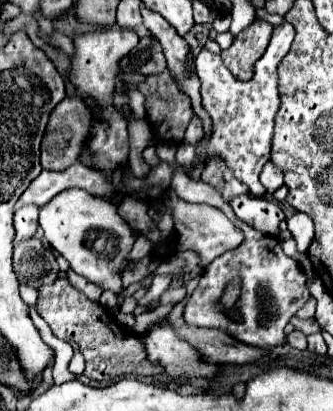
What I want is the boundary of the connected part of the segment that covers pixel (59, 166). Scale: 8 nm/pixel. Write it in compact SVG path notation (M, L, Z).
M65 97L51 113L51 121L47 125L47 133L43 137L43 143L41 143L41 165L43 169L49 169L49 171L63 171L67 167L71 167L85 141L87 141L87 135L89 135L89 129L91 129L91 111L87 109L87 105L79 99L79 97Z

